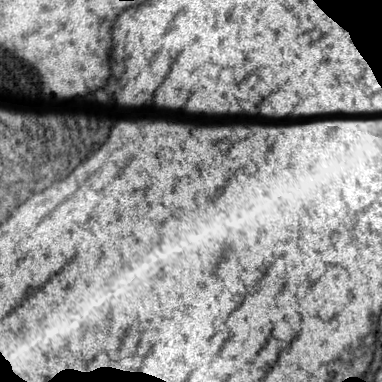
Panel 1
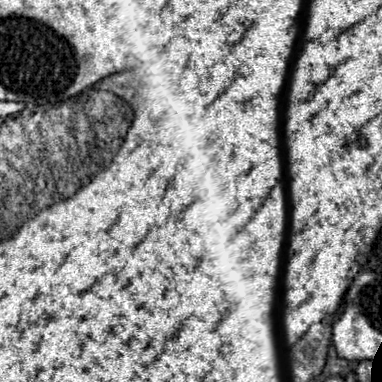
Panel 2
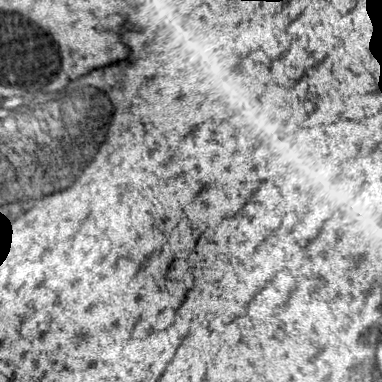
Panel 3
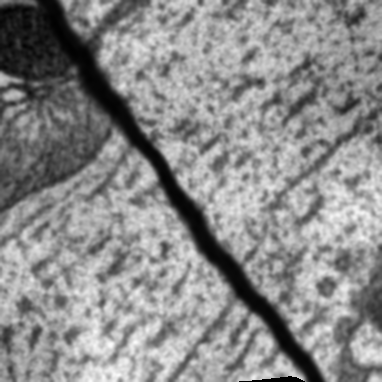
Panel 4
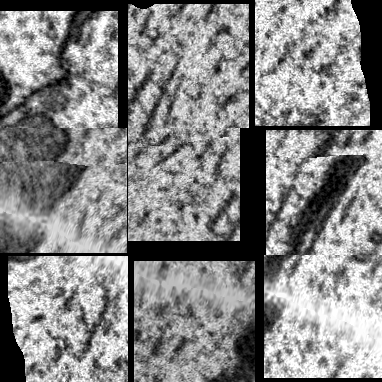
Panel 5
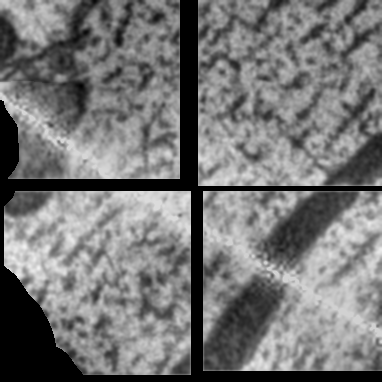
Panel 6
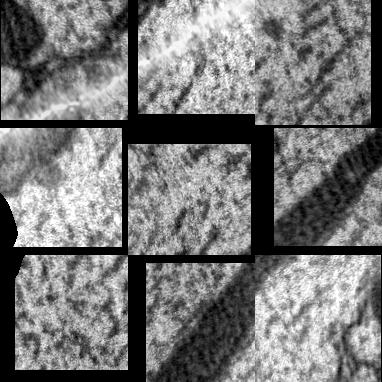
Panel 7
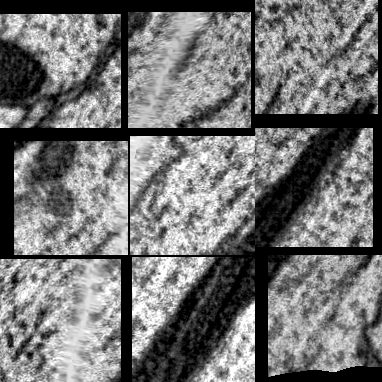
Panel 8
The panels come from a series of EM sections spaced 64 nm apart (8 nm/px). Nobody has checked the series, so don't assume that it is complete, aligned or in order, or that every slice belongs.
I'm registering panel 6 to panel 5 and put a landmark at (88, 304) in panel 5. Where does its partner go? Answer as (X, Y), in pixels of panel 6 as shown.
(70, 279)

